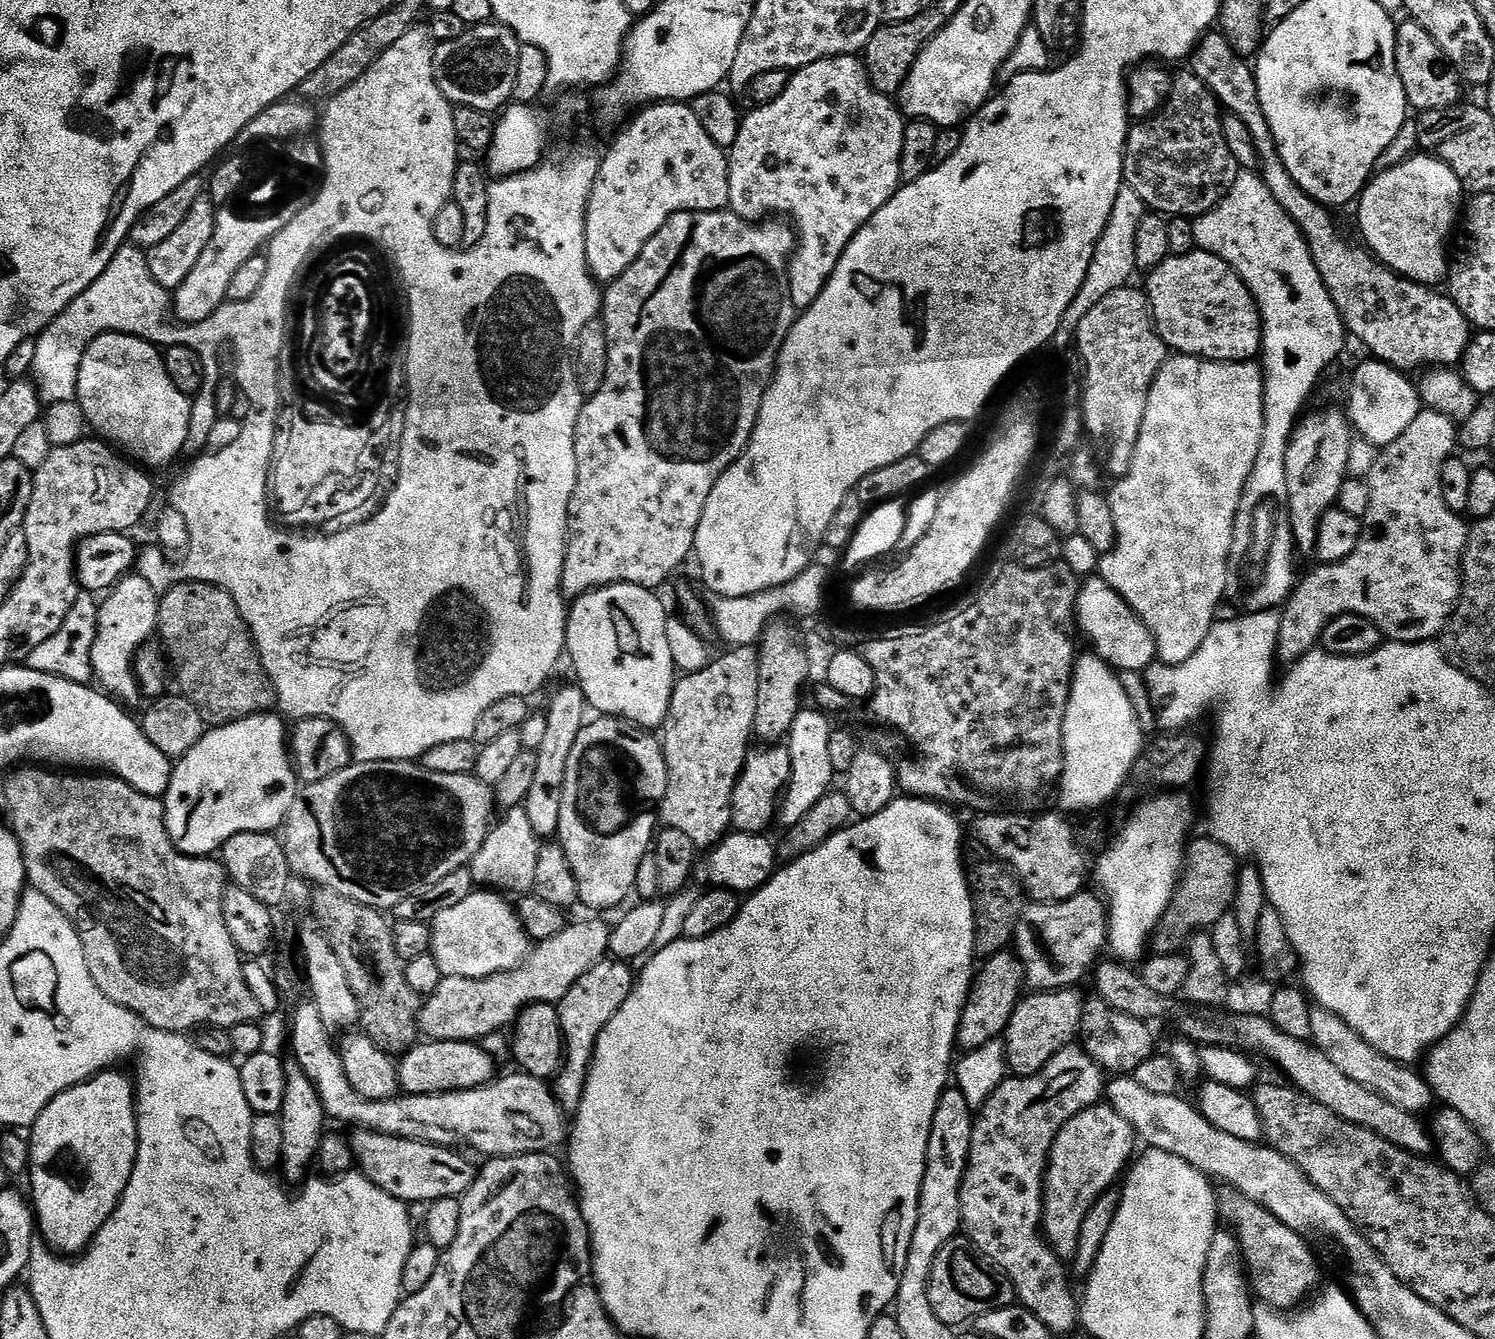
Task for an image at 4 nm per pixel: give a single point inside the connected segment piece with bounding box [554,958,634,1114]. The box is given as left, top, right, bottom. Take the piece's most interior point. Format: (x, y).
(598, 995)

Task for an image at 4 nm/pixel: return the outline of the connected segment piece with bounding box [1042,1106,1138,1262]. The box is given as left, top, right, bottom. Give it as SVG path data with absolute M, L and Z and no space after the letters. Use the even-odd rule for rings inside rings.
M1097 1106L1079 1112L1060 1131L1048 1155L1048 1168L1044 1171L1044 1218L1042 1231L1048 1245L1060 1259L1068 1262L1078 1250L1078 1234L1082 1231L1082 1218L1090 1206L1125 1175L1137 1151L1136 1131L1113 1108Z

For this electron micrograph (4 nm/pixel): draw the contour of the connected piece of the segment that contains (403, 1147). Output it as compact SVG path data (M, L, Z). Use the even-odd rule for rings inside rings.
M363 1130L353 1131L350 1139L356 1168L361 1174L374 1182L378 1190L403 1200L409 1206L427 1206L434 1200L463 1197L476 1180L477 1165L459 1156L459 1151L441 1148L439 1144L423 1144L410 1138L394 1138L390 1134Z

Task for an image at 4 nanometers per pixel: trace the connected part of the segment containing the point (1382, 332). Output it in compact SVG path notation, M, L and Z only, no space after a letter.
M1212 30L1200 39L1190 57L1190 71L1216 96L1225 113L1236 116L1238 122L1250 130L1258 161L1258 174L1264 179L1266 190L1274 194L1274 202L1286 210L1286 214L1304 235L1314 258L1314 266L1318 266L1318 274L1322 274L1322 282L1338 314L1344 319L1345 329L1351 335L1353 332L1372 351L1369 353L1375 359L1386 362L1392 368L1399 368L1405 374L1459 365L1474 335L1462 310L1458 310L1452 297L1443 291L1399 276L1381 264L1367 247L1344 241L1343 234L1332 221L1333 213L1310 198L1306 190L1302 190L1302 186L1290 178L1274 142L1270 122L1266 122L1266 114L1262 114L1253 65L1232 49L1223 32Z

